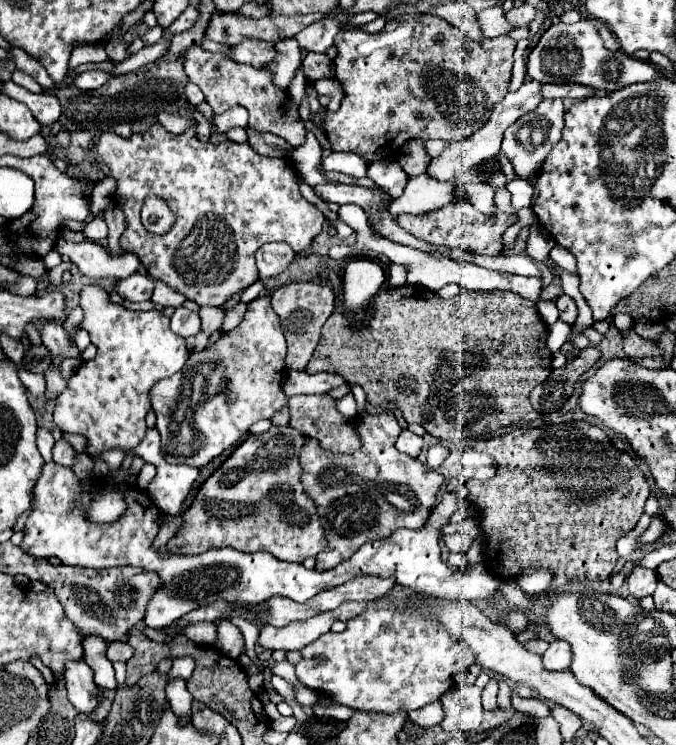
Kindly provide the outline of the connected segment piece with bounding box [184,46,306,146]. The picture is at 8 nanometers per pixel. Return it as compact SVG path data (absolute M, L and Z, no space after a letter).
M194 46L184 56L184 70L190 82L200 86L200 90L206 96L206 102L214 110L214 114L222 114L226 108L234 104L242 104L250 112L248 126L258 132L272 132L276 136L282 136L290 146L300 146L302 136L306 136L306 126L292 104L290 94L278 92L274 84L270 84L270 74L264 70L258 70L248 64L238 64L222 54L212 54L202 50L200 46Z

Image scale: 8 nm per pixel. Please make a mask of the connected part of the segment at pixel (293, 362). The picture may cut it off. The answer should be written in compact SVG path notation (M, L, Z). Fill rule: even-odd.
M288 284L272 292L272 308L280 316L282 330L288 342L286 352L286 370L298 370L302 372L312 358L312 352L320 340L320 328L326 322L326 318L334 312L334 294L328 286L320 284Z

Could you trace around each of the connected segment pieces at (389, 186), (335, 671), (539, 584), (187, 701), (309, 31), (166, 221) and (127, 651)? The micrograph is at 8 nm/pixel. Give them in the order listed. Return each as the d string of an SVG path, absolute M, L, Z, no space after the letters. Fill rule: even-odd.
M386 158L386 160L378 160L374 164L370 164L368 168L370 178L374 180L374 184L382 186L390 196L398 198L408 182L408 174L402 170L402 166L398 164L396 158Z
M398 584L398 588L394 588L390 596L374 600L374 604L370 604L370 608L362 616L358 616L358 620L350 620L344 632L340 634L326 632L326 636L320 636L318 640L314 640L314 644L308 644L302 650L302 660L296 664L296 676L300 678L300 682L316 690L318 694L332 696L342 706L350 706L362 712L386 714L398 712L400 708L404 710L422 708L438 700L452 686L462 684L468 668L474 664L474 654L468 648L462 648L462 644L450 640L450 636L430 616L402 610L404 602L414 598L424 598L424 594L410 592L410 588L402 588ZM388 598L392 598L398 608L394 608L394 604L384 604Z
M534 568L534 570L524 570L518 578L518 586L528 594L540 594L548 590L548 584L552 580L552 572L546 568Z
M174 678L174 680L168 680L166 684L166 700L170 704L170 708L182 716L182 720L188 720L190 718L190 708L192 708L192 696L186 688L186 682L184 678Z
M330 16L330 20L322 18L320 22L314 22L306 26L302 32L296 34L296 40L302 50L306 52L326 52L330 46L334 46L334 36L340 32L338 22Z
M148 196L146 204L142 206L142 224L146 226L146 230L162 234L172 228L174 214L162 200L158 200L158 196Z
M110 642L110 644L108 644L106 654L108 654L108 658L110 658L112 662L116 662L116 660L126 662L126 660L134 654L134 650L130 648L130 644L128 644L128 642Z

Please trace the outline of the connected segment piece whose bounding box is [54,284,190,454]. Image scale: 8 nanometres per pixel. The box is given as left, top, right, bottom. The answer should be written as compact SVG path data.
M88 284L82 288L80 308L84 310L82 324L90 332L92 344L98 348L98 352L92 360L82 362L76 374L68 380L68 386L56 398L54 424L62 432L86 436L88 454L98 454L98 452L112 450L112 448L118 448L118 450L134 448L134 444L138 444L138 440L142 440L146 432L144 416L152 410L150 390L156 382L170 378L172 374L182 370L182 366L186 364L190 356L186 348L186 340L170 330L170 318L162 310L150 310L150 312L128 310L122 304L110 302L110 294L96 284Z

